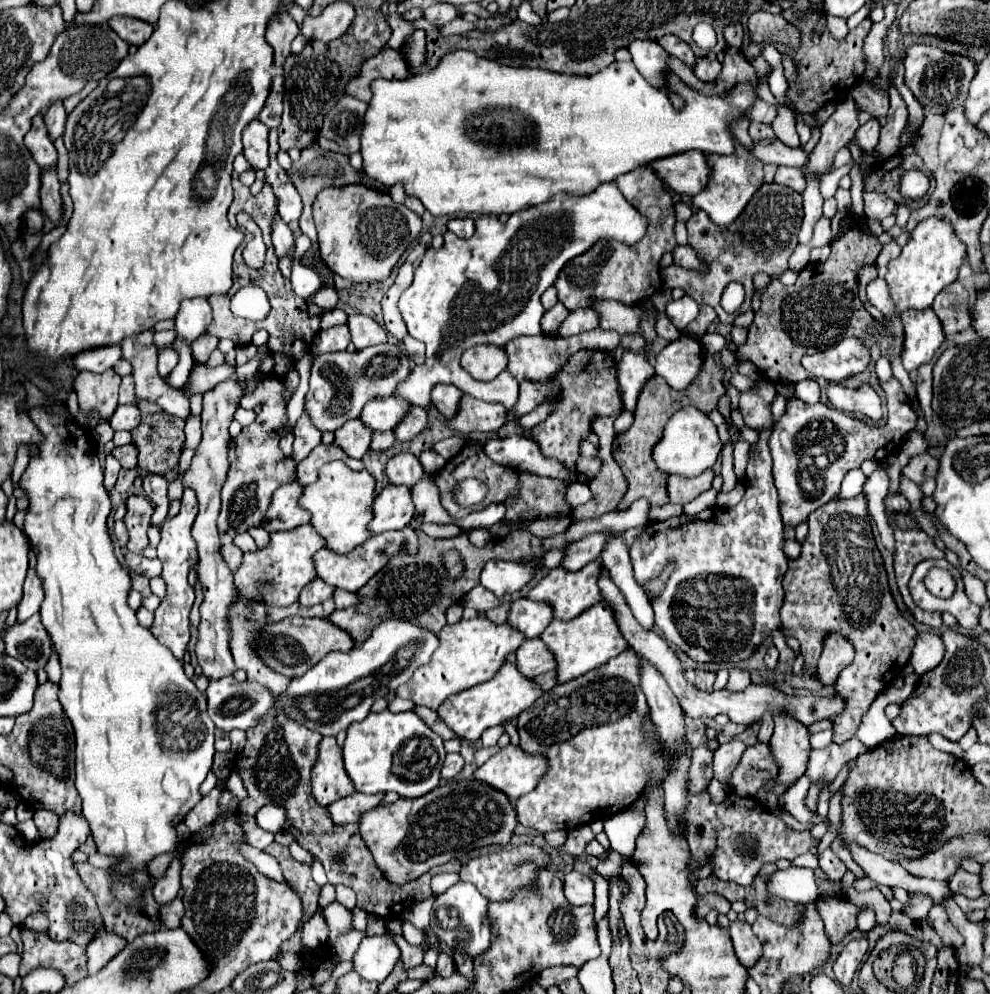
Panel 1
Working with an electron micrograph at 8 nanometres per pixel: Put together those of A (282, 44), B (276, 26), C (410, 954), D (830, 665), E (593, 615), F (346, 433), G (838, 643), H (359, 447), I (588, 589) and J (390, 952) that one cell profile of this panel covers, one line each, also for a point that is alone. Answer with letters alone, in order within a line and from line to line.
A B
C
D G
E
F H
I
J

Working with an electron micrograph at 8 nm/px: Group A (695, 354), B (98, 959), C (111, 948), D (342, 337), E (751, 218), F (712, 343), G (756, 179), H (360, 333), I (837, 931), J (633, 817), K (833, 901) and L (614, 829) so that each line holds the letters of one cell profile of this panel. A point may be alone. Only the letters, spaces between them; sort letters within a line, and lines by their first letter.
A
B C
D
E
F
G
H
I K
J L

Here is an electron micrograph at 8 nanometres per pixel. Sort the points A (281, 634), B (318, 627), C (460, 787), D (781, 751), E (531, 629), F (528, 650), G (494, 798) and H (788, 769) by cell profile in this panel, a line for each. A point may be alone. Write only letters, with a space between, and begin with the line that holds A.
A B
C G
D H
E
F

